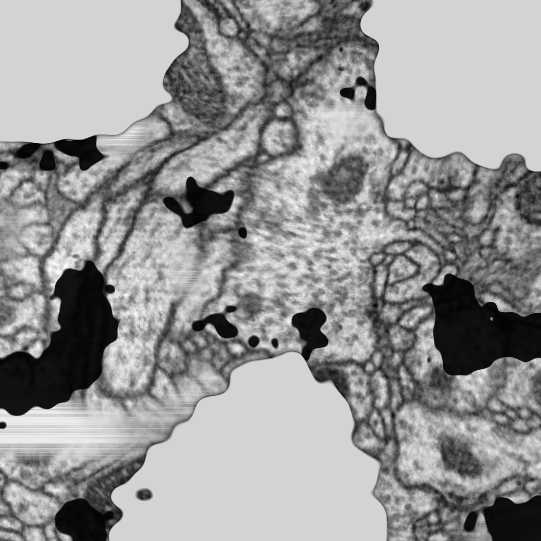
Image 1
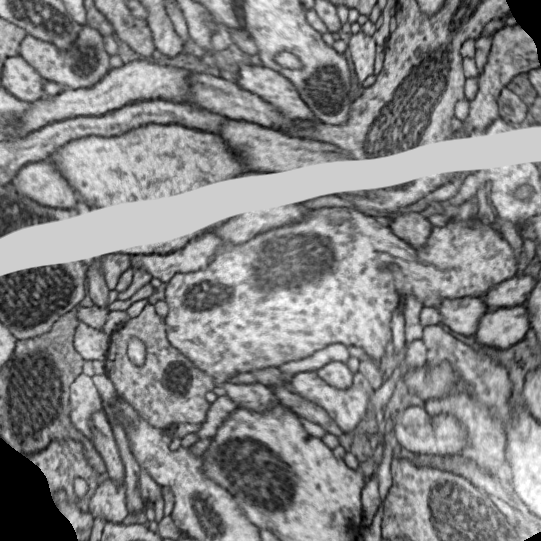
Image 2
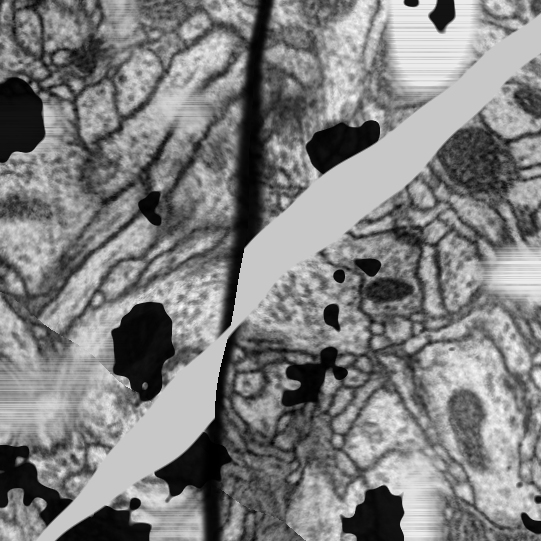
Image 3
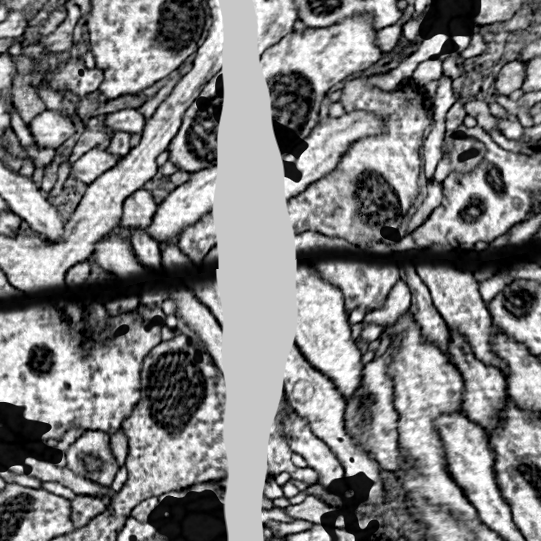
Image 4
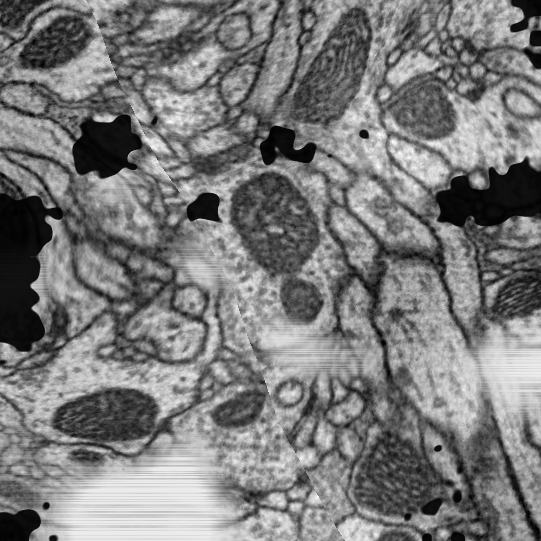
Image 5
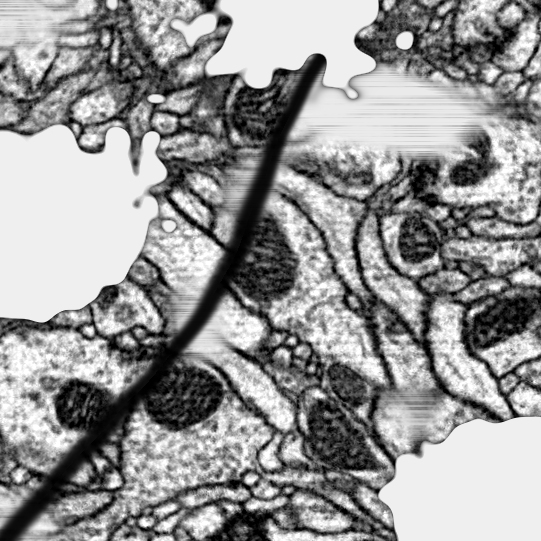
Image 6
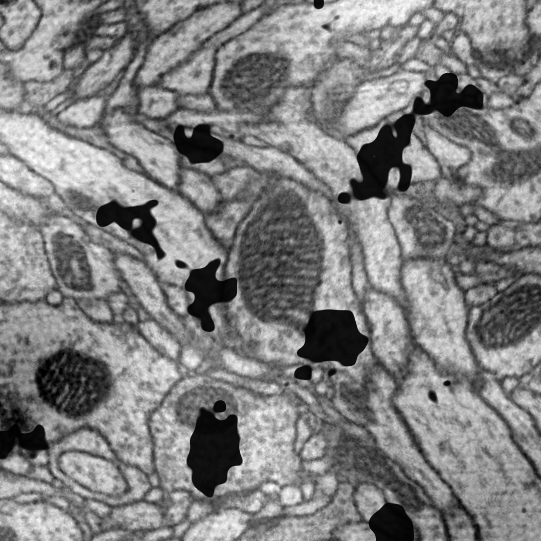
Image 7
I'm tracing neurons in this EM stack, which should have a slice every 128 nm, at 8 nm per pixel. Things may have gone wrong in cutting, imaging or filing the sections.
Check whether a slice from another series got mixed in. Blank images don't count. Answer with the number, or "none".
none

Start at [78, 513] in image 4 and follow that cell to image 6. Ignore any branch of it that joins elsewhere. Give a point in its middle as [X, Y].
[77, 505]

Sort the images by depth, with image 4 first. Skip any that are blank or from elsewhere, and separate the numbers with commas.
4, 6, 7, 5, 2, 1, 3

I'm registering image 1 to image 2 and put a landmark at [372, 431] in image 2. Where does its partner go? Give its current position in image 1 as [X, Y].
[449, 261]

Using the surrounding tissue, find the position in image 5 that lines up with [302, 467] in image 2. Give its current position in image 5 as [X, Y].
[105, 387]

